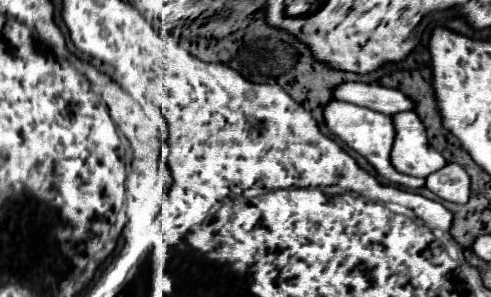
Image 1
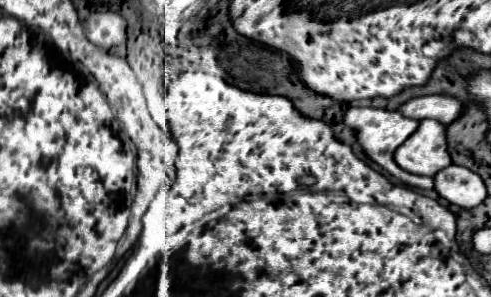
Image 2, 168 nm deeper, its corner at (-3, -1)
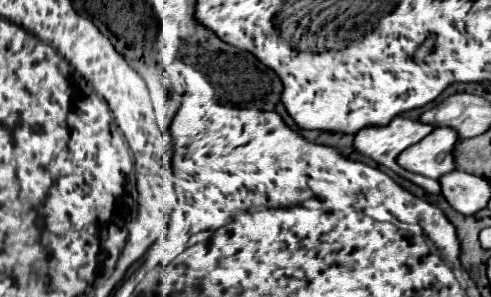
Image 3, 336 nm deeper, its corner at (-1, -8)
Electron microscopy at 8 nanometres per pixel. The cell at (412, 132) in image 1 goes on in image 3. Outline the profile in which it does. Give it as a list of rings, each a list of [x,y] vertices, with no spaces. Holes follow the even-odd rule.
[[[435,128],[425,140],[401,152],[397,164],[409,172],[439,180],[443,174],[455,170],[451,154],[455,140],[457,132],[453,132],[453,128]]]

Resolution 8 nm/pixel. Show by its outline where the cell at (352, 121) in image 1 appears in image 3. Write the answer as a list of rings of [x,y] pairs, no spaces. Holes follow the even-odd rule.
[[[397,116],[397,118],[393,118],[389,124],[385,124],[385,126],[365,126],[365,128],[361,128],[357,134],[355,134],[355,150],[357,152],[361,152],[363,156],[367,156],[367,158],[371,158],[371,160],[375,160],[377,164],[381,164],[381,166],[387,166],[389,170],[393,170],[395,174],[399,174],[399,176],[403,176],[403,178],[407,178],[409,182],[413,182],[413,184],[417,184],[417,186],[421,186],[425,192],[429,192],[429,194],[439,194],[441,192],[441,188],[439,188],[439,182],[437,180],[431,180],[431,178],[425,178],[425,176],[419,176],[419,174],[411,174],[411,172],[407,172],[407,170],[403,170],[395,160],[397,160],[397,156],[401,154],[401,150],[405,150],[407,146],[411,146],[411,144],[415,144],[415,142],[419,142],[421,138],[425,138],[429,132],[433,130],[433,126],[429,126],[429,124],[421,124],[421,122],[417,122],[417,120],[411,120],[411,118],[401,118],[401,116]]]

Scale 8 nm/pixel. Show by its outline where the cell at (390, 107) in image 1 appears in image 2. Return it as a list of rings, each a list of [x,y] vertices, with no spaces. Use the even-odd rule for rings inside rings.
[[[429,95],[407,101],[399,111],[409,119],[437,119],[439,123],[449,125],[461,117],[463,101],[451,95]]]

